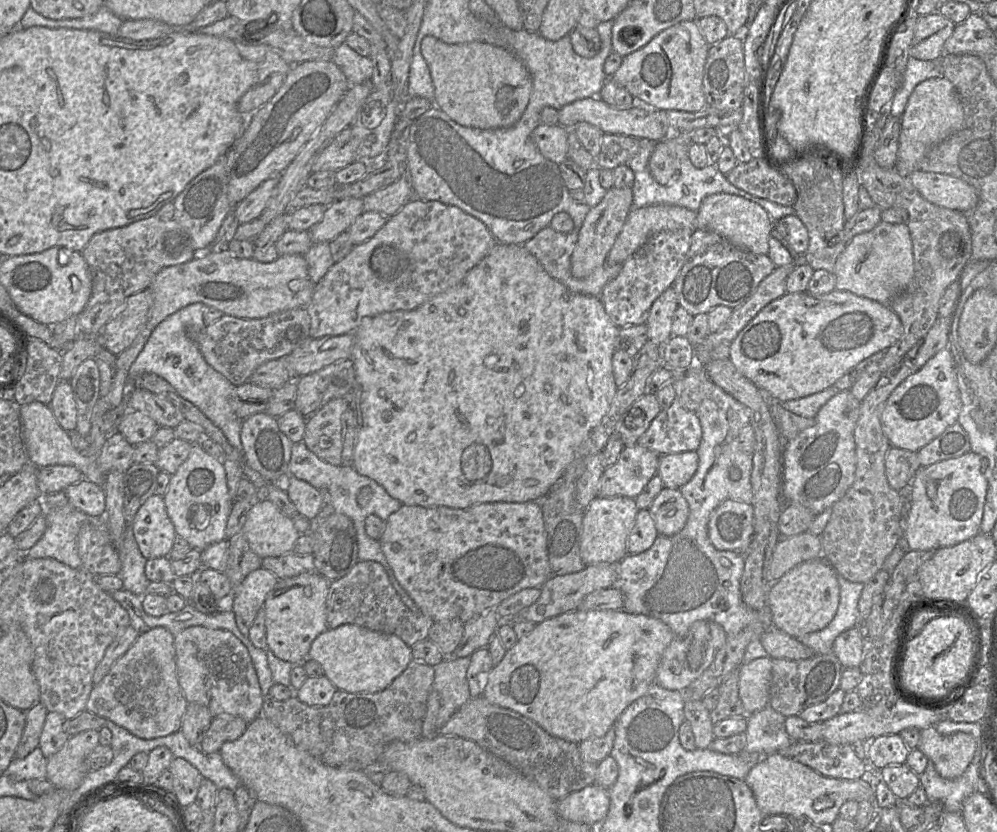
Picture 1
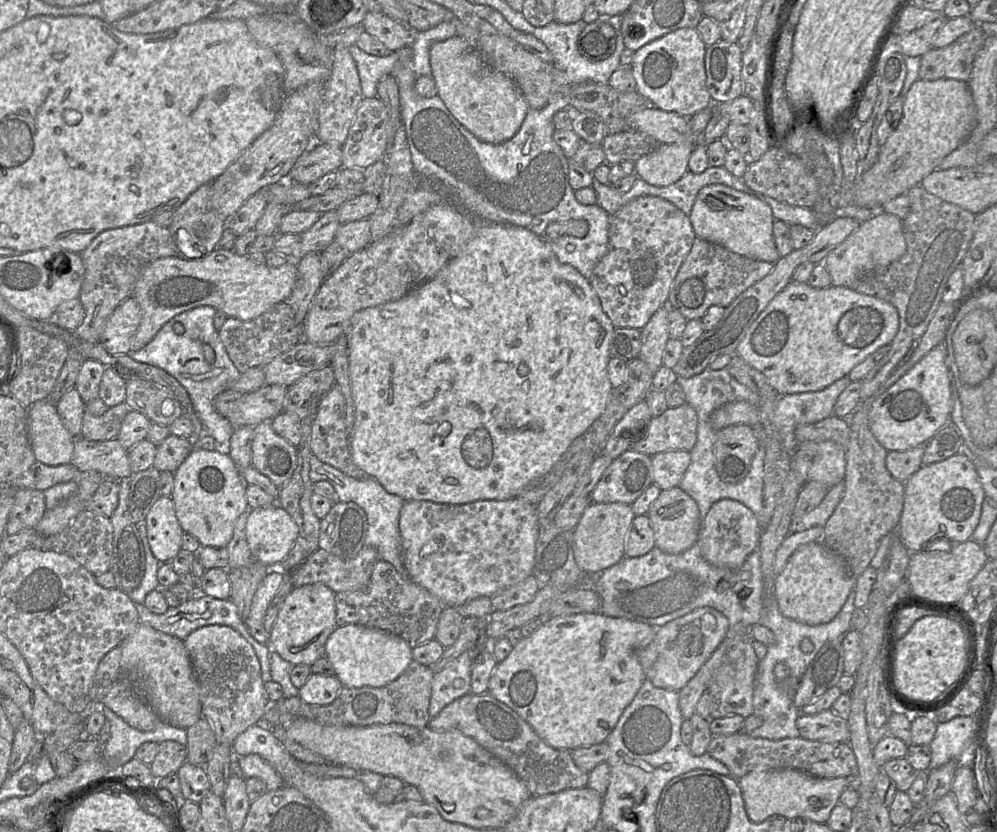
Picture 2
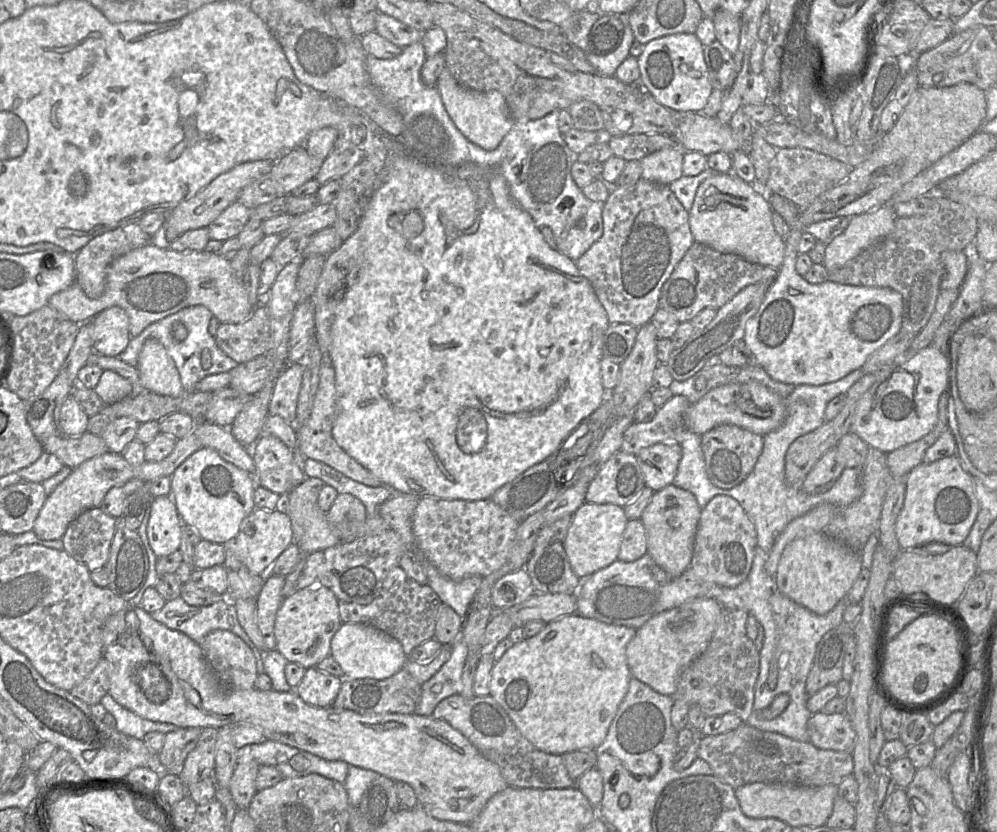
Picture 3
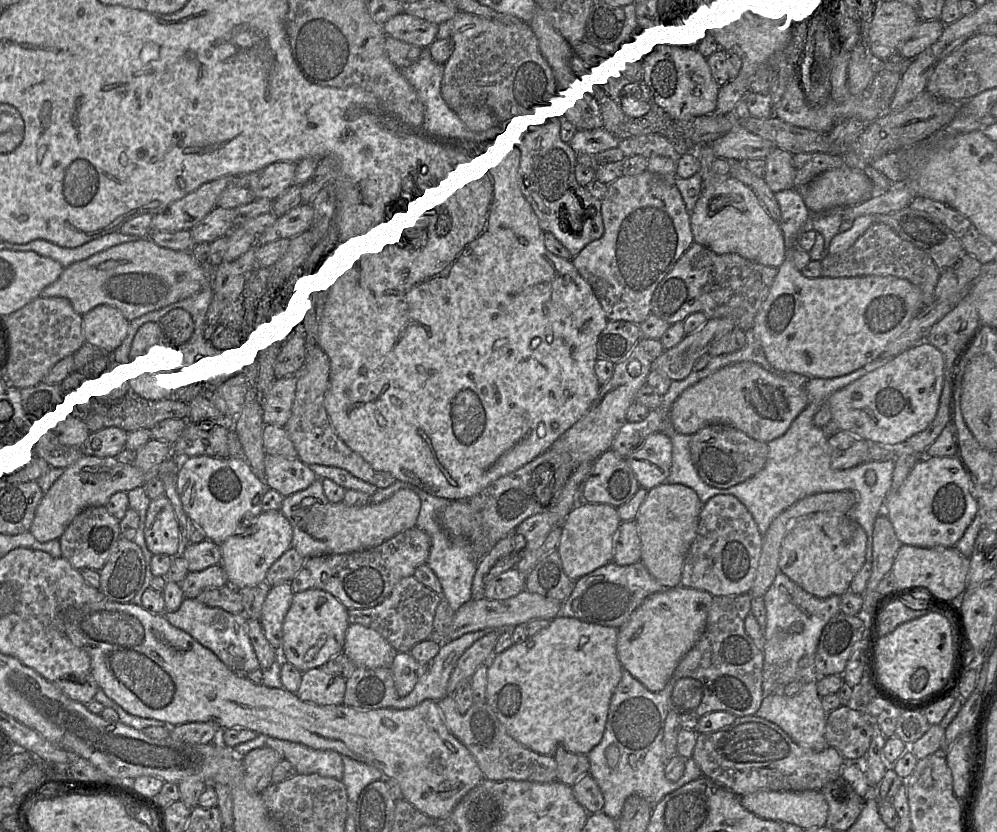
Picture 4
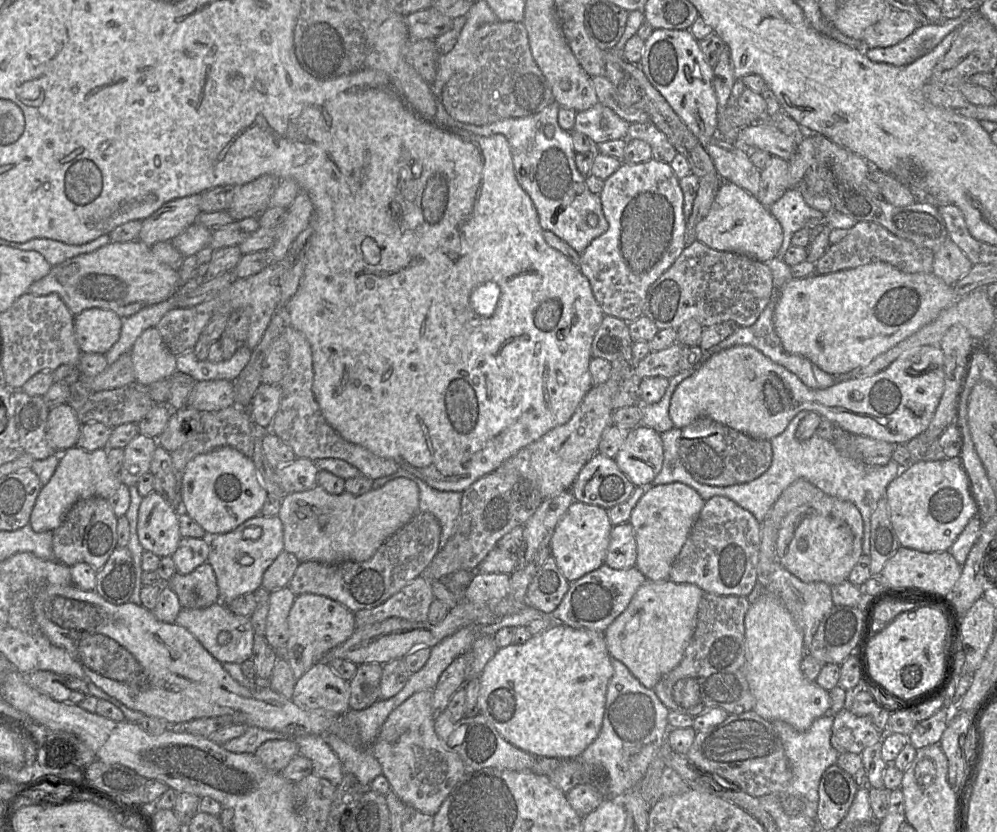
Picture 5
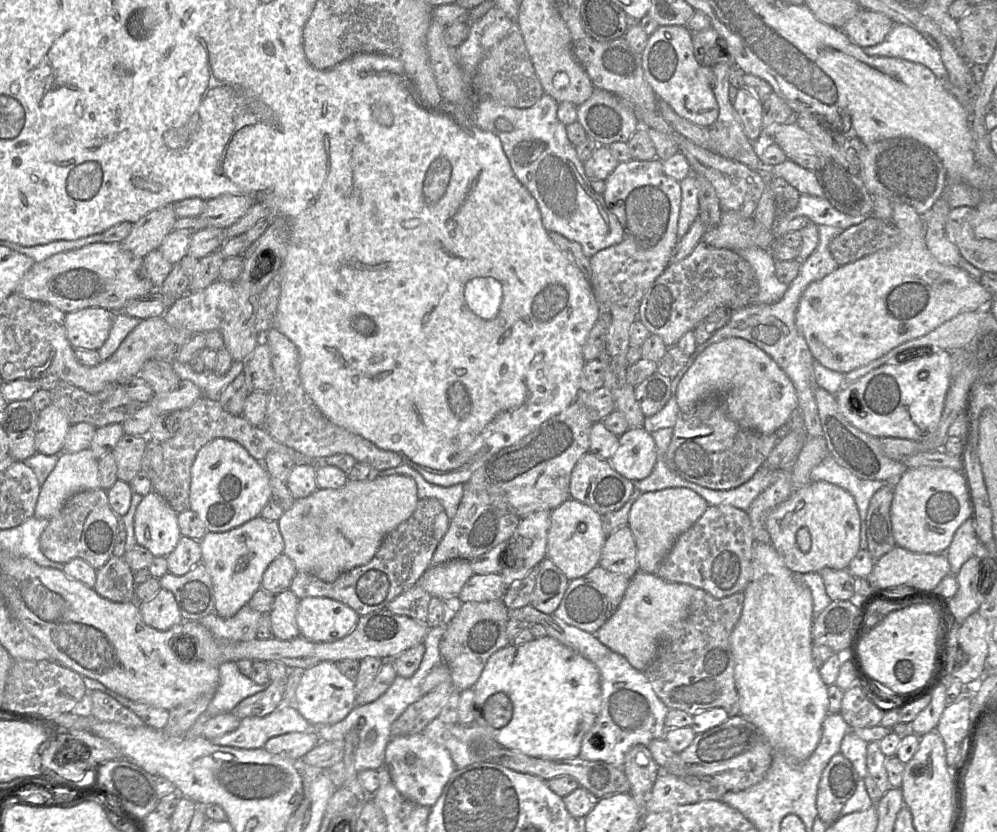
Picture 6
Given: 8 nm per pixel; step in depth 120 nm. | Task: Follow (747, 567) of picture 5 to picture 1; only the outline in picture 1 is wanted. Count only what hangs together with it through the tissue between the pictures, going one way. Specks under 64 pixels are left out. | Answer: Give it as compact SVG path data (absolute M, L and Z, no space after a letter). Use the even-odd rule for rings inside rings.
M727 499L710 515L708 536L716 550L746 553L753 533L754 508L752 504Z

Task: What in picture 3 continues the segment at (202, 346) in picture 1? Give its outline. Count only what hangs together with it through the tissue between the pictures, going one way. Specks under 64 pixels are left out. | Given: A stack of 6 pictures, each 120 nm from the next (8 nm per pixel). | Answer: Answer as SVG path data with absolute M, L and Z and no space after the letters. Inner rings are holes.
M259 304L252 315L238 324L220 324L215 336L217 346L238 364L264 355L272 348L270 317L267 307Z

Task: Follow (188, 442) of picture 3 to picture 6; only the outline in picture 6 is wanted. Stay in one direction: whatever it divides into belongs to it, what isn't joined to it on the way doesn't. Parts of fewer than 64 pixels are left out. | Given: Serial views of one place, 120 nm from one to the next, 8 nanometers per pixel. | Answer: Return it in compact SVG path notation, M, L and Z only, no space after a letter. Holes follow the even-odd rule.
M89 448L76 453L62 452L59 454L55 468L41 486L34 516L51 519L75 493L100 488L98 461Z

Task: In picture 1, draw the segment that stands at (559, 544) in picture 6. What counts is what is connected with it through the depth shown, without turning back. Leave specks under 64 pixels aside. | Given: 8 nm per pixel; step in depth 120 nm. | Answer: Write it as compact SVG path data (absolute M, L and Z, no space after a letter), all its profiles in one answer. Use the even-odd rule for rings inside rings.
M598 497L586 509L583 519L580 554L586 566L619 564L628 555L628 539L639 509L634 498Z

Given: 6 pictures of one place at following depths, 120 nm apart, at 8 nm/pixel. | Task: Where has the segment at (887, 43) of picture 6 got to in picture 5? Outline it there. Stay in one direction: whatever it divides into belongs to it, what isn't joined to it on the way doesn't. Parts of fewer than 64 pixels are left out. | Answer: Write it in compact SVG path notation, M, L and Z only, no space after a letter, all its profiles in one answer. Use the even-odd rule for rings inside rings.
M964 11L954 19L938 24L920 24L907 38L886 48L866 49L865 55L876 63L904 66L932 51L950 32L959 28L978 11Z

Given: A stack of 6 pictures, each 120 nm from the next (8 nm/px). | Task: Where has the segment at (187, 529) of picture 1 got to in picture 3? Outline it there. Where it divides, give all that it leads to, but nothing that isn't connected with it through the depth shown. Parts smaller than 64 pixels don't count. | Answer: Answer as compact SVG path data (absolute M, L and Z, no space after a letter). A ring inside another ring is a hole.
M157 339L145 341L136 368L146 390L172 397L180 397L186 393L174 360ZM202 447L171 476L171 498L183 524L193 527L203 540L225 544L237 536L242 520L255 510L256 479L224 460L214 449Z

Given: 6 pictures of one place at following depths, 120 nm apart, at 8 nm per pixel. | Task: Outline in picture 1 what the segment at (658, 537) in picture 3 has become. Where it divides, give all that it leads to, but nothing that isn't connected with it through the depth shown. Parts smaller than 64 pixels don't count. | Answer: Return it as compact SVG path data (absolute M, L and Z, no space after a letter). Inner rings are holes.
M665 487L654 499L649 511L658 533L673 536L685 526L689 506L680 489Z

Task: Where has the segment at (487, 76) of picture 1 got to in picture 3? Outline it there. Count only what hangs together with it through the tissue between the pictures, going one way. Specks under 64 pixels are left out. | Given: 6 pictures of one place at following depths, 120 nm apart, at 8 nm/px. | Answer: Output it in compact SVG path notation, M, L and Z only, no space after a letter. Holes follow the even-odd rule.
M445 66L436 84L449 117L472 143L485 150L497 148L514 124L504 96L497 90L479 92L461 86Z

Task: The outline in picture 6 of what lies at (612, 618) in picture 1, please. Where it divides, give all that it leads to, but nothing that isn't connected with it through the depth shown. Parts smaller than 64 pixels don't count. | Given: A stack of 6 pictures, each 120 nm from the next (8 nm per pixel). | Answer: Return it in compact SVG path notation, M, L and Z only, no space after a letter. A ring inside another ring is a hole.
M549 635L534 638L521 645L511 643L496 651L488 659L473 689L476 724L484 727L501 746L547 760L579 756L582 740L599 715L602 702L598 668Z

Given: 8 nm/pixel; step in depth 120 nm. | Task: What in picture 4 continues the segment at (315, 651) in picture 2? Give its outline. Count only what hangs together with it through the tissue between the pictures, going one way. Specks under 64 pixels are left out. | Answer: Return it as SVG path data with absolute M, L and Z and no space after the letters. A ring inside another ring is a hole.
M308 589L294 593L291 606L283 622L280 657L302 673L313 668L324 668L332 657L343 652L349 626L348 609L329 592Z

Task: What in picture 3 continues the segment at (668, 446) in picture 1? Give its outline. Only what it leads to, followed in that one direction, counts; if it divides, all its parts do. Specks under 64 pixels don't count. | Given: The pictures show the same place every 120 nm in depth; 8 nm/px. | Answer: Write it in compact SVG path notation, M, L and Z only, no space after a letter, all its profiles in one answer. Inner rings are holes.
M672 396L657 409L656 415L651 421L634 421L625 429L620 450L637 455L641 449L656 443L677 442L680 445L688 430L685 415L690 405L686 397Z

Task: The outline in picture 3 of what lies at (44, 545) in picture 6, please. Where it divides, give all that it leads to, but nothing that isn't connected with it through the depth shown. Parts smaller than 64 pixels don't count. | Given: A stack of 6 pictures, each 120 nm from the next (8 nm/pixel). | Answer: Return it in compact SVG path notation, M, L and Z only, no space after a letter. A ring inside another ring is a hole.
M100 507L85 510L68 525L61 538L64 550L77 562L86 566L90 572L100 570L108 561L115 528L116 519L104 513Z

